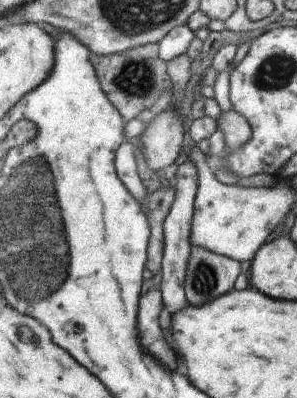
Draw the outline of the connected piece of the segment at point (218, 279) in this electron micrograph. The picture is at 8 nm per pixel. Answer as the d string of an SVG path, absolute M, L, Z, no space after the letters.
M191 246L191 257L188 263L185 291L190 304L202 306L219 296L227 295L234 291L234 284L242 274L242 264L235 258L224 256L204 247Z

